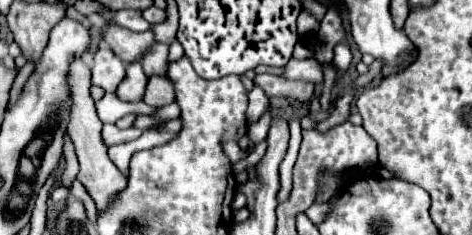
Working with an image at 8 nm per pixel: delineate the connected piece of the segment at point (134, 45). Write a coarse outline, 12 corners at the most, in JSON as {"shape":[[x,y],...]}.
{"shape":[[108,21],[102,41],[124,61],[138,61],[154,33]]}

